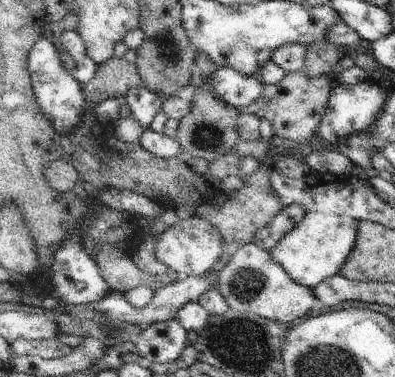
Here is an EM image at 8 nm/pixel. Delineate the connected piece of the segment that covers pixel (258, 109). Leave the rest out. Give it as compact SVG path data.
M302 70L286 73L275 85L264 85L261 95L247 112L256 112L262 119L272 123L274 132L280 138L296 140L300 144L310 144L310 139L317 134L317 128L326 112L326 105L334 82L330 77L308 78Z

